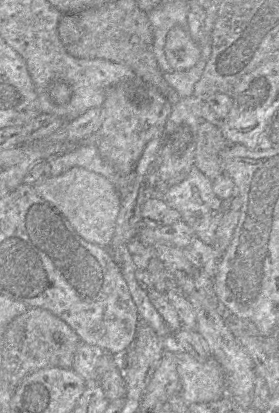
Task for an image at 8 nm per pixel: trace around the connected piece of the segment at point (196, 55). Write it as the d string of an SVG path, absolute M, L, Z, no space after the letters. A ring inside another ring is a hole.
M175 26L167 34L164 46L166 59L176 71L191 69L201 58L201 46L196 43L186 27Z

